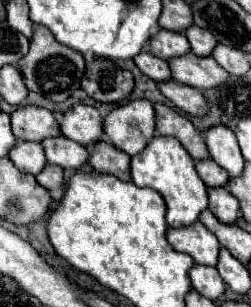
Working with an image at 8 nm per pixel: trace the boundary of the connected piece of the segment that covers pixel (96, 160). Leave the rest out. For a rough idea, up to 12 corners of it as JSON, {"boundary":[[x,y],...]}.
{"boundary":[[97,141],[89,163],[99,173],[131,181],[131,157],[109,141]]}

